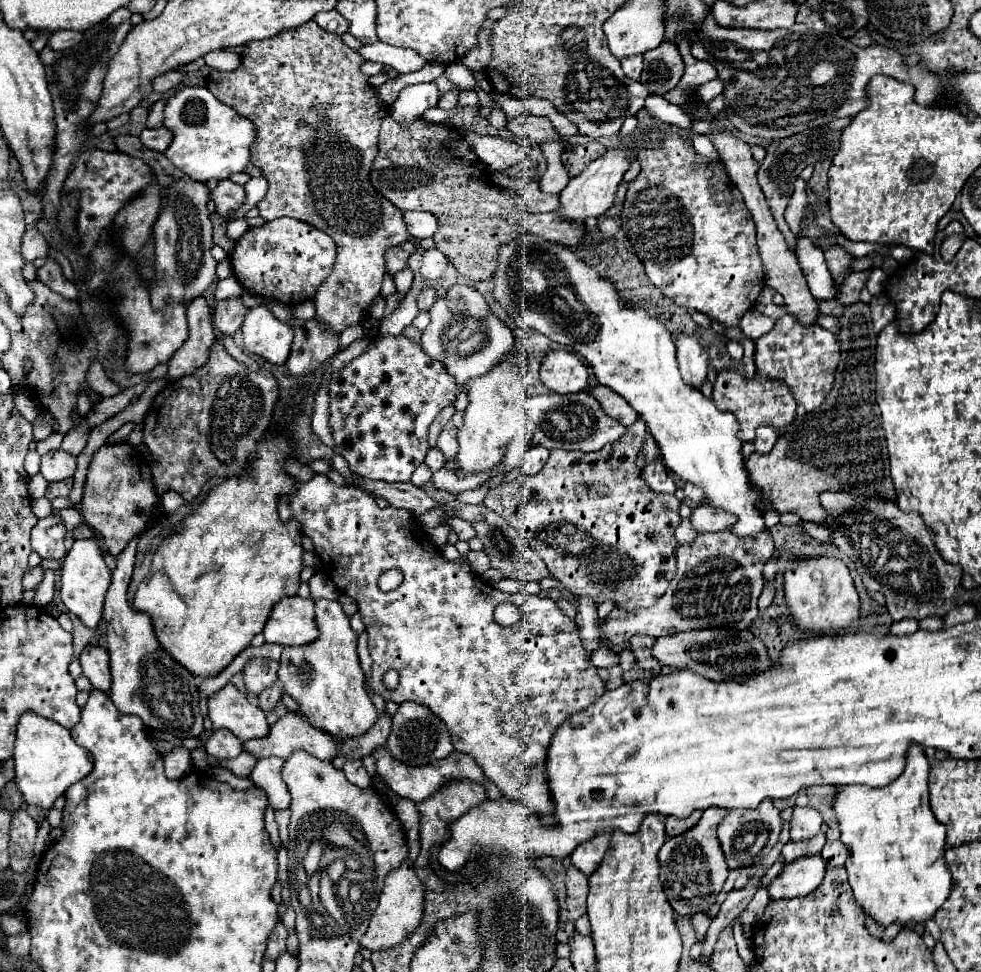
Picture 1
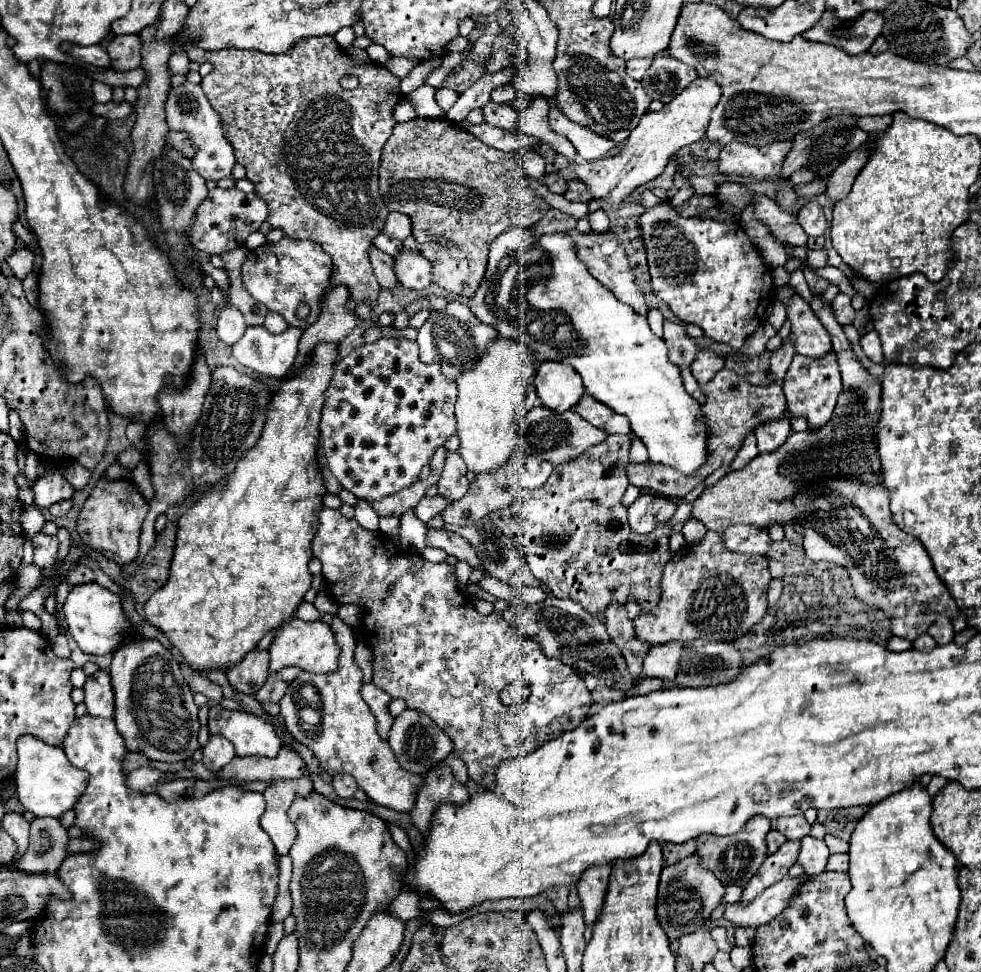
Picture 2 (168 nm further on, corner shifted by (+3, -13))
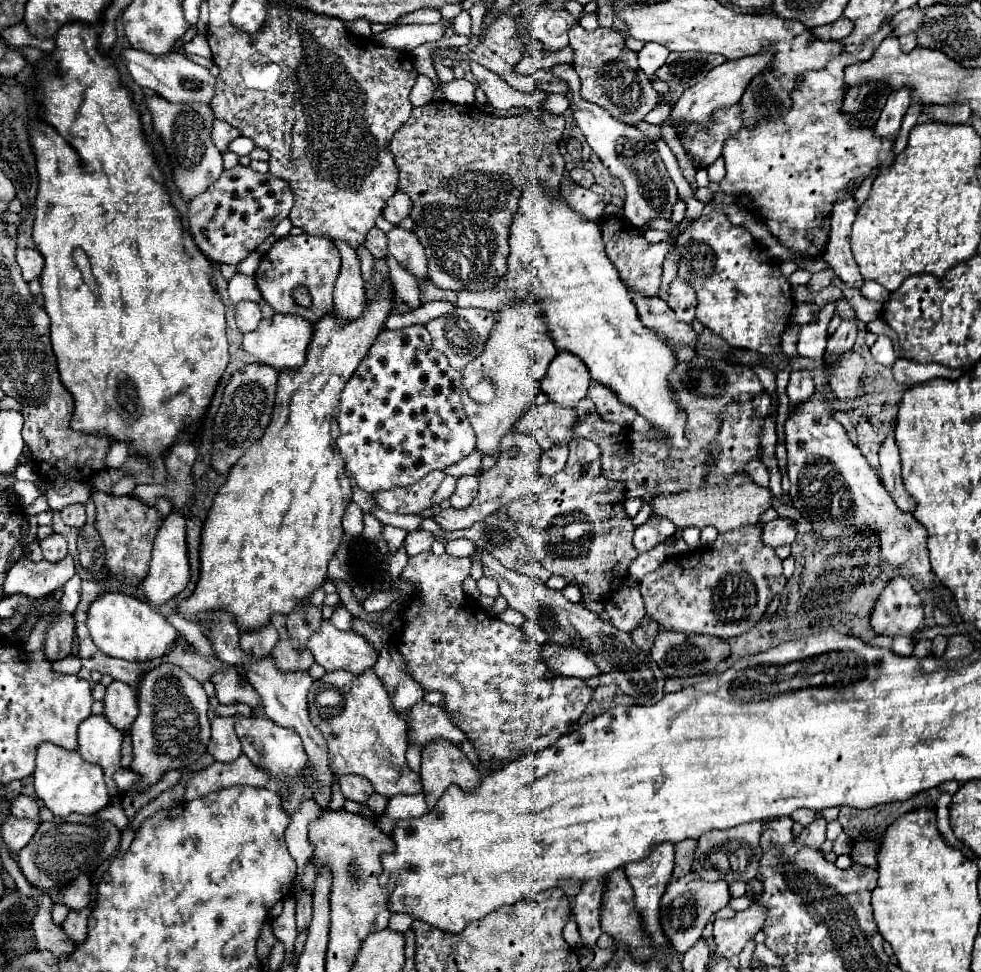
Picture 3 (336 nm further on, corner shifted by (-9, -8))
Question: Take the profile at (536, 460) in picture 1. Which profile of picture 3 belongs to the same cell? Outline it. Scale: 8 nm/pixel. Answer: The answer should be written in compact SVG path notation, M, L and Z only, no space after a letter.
M568 444L552 446L540 458L540 472L544 476L552 476L552 474L556 474L556 472L560 472L564 468L566 460L568 460Z

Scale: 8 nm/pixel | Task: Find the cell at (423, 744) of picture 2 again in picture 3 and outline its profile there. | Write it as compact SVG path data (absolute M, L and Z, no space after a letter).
M424 700L418 702L416 706L412 706L408 740L424 748L438 736L452 740L454 744L462 744L466 740L466 734L450 722L448 712L442 706L428 704Z

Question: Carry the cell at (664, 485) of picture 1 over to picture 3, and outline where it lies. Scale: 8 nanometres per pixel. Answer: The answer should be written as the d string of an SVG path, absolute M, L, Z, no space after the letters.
M650 518L646 524L634 530L634 546L640 554L648 552L660 542L664 542L666 538L670 538L674 532L676 532L676 526L672 526L668 518Z

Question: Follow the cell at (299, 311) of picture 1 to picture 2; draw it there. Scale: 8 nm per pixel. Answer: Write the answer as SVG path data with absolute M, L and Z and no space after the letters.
M248 327L246 333L236 341L232 353L236 361L244 367L250 367L256 373L266 377L282 379L296 357L296 343L302 335L302 329L288 327L284 333L270 333L266 327Z

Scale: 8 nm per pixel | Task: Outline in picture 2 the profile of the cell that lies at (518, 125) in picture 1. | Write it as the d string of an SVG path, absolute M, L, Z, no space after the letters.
M494 101L486 103L484 105L484 117L486 117L486 123L488 125L494 125L498 129L504 129L504 131L514 131L518 133L518 127L520 127L520 113L512 107L508 107L506 103L504 105L498 105Z

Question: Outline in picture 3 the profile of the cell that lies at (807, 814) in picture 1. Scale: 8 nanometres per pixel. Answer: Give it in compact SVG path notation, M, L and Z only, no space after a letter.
M800 808L800 810L794 810L790 818L792 818L794 822L798 822L798 824L802 824L802 826L808 826L808 822L812 822L812 818L816 818L816 812L812 812L812 810L804 810L804 808Z

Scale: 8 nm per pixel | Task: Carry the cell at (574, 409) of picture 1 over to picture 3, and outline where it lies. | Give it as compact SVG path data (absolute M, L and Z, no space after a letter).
M546 402L542 406L530 408L524 416L520 416L512 430L520 434L532 434L542 450L548 450L554 444L570 442L574 424L576 416L572 414L572 408Z

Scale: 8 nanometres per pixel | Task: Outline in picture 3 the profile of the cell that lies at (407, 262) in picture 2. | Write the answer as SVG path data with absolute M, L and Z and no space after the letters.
M394 226L388 234L388 252L418 280L426 278L426 258L424 248L420 246L416 234L412 230L404 230Z

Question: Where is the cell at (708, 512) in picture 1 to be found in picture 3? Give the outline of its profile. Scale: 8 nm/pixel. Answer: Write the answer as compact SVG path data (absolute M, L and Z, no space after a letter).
M776 518L762 526L762 542L776 548L782 544L792 544L796 540L796 526L788 518Z

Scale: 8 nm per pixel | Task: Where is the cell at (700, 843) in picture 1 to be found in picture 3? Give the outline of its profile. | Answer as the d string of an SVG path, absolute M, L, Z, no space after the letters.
M686 874L680 882L670 882L662 900L660 900L660 924L668 938L668 944L678 954L684 954L696 940L702 938L702 930L708 924L710 916L724 908L730 900L726 882L704 882L694 874Z

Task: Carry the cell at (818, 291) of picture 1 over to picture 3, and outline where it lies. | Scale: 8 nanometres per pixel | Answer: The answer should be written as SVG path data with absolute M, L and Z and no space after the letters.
M892 434L888 436L888 442L884 442L884 446L880 448L880 472L882 472L882 484L894 498L896 506L902 512L914 512L916 502L912 500L910 494L906 494L906 488L902 484L900 452L898 452L898 446Z

